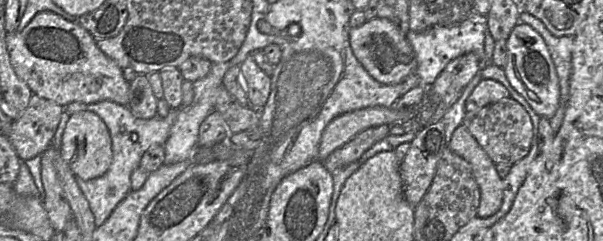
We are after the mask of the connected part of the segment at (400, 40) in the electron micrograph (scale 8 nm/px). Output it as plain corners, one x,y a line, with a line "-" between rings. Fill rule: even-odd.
376,17
359,27
350,28
349,41
357,60
371,77
382,84
398,84
409,75
417,74
417,61
410,43
389,19

